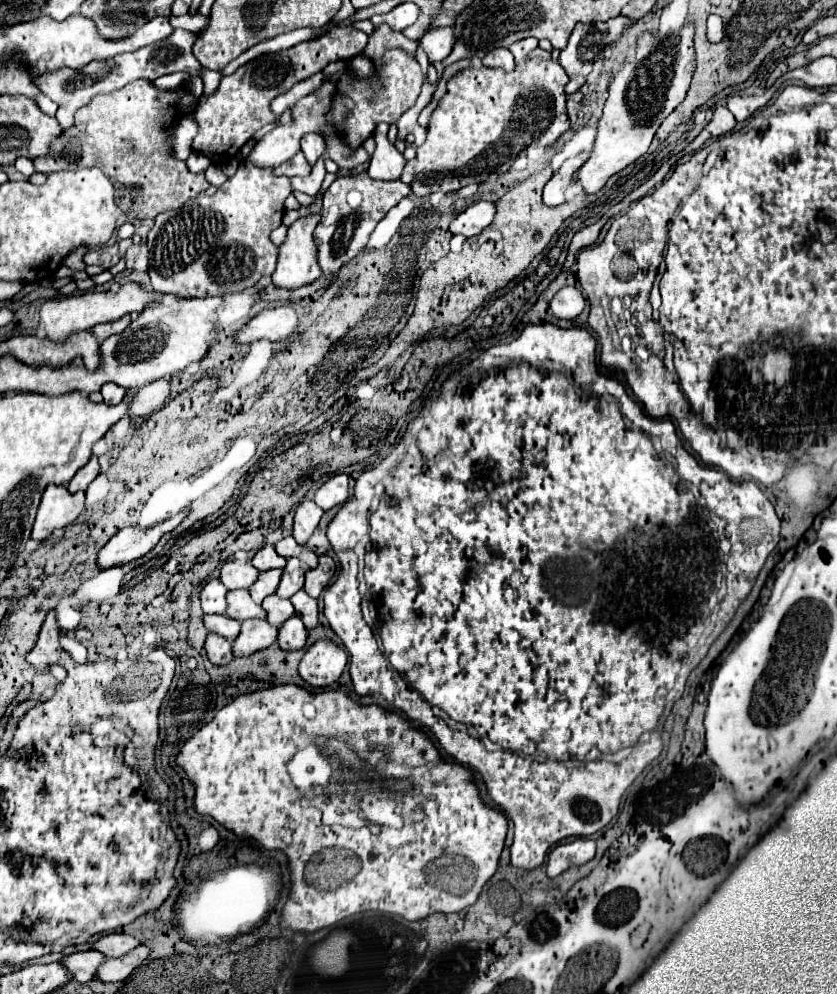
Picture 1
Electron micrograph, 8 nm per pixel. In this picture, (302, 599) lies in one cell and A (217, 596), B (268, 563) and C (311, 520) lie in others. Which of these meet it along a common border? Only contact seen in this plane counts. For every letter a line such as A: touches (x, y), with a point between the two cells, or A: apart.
A: apart
B: apart
C: apart

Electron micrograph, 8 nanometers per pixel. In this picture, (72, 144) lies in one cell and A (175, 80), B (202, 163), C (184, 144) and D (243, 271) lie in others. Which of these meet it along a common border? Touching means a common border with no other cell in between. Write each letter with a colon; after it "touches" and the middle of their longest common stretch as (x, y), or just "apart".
A: touches (166, 90)
B: touches (190, 171)
C: touches (171, 142)
D: touches (180, 207)

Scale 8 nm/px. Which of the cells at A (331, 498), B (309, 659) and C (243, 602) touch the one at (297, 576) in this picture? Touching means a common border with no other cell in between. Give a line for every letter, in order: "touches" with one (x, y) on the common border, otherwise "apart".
A: apart
B: apart
C: apart

